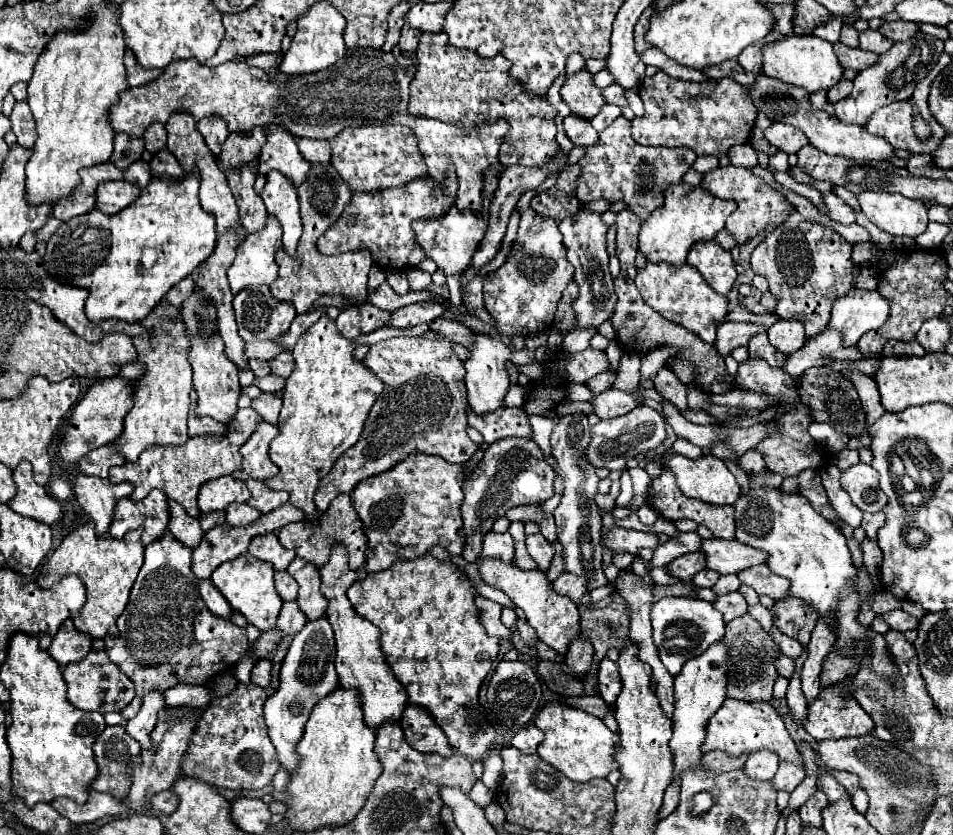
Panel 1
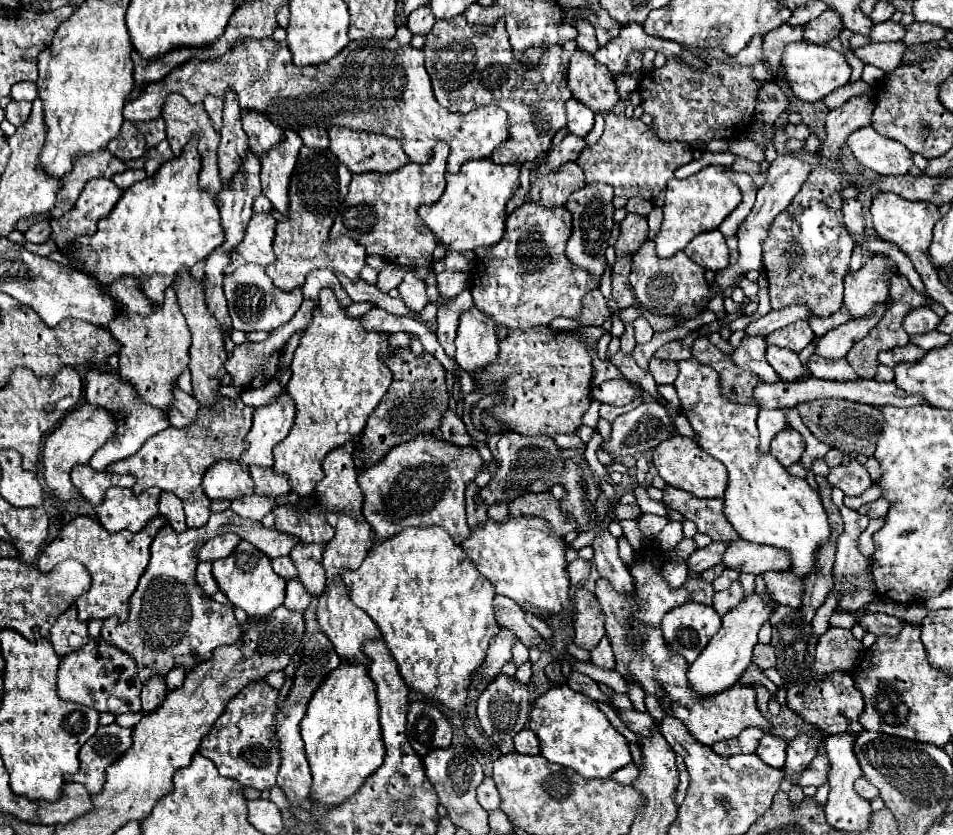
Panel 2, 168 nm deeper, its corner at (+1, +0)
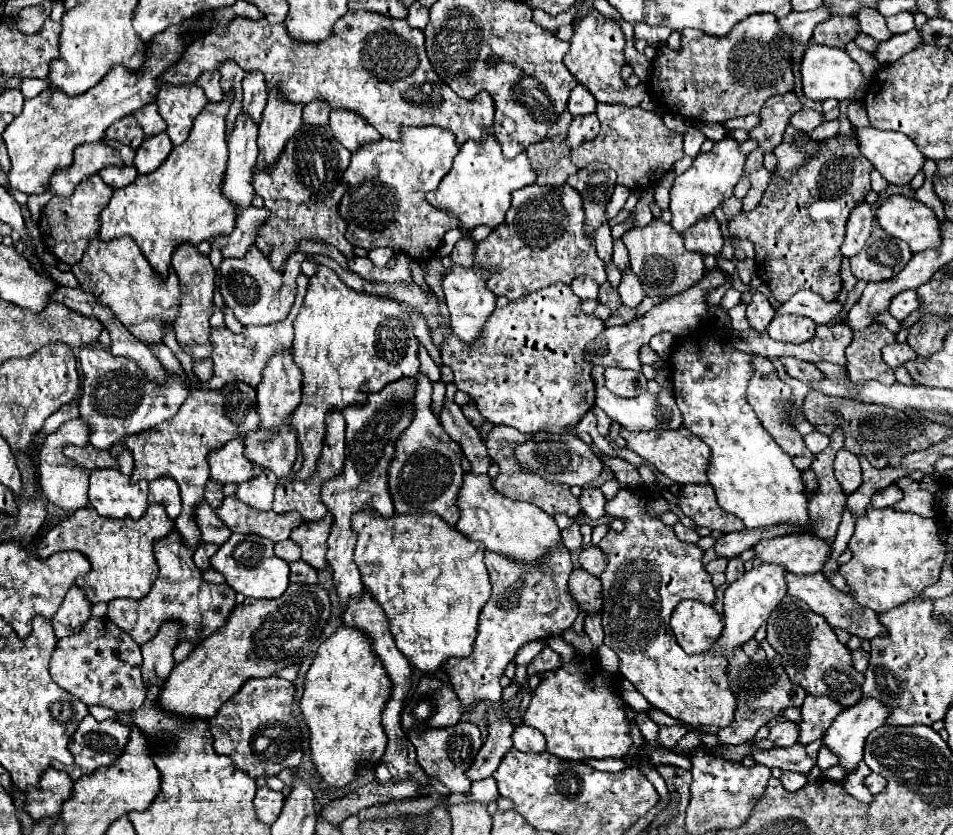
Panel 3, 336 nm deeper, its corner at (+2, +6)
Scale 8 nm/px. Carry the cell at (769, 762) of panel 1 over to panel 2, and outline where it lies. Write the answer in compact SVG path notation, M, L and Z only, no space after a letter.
M764 735L758 743L756 755L770 767L782 769L784 767L784 749L786 749L786 741L782 737L776 735Z

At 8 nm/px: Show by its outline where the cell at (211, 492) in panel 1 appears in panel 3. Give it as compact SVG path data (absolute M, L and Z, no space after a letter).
M237 437L235 441L229 441L221 449L213 451L209 455L209 467L211 479L221 481L223 485L249 481L263 471L243 455L243 437Z

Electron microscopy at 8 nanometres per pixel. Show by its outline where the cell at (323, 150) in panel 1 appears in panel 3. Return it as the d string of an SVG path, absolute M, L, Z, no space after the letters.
M313 99L303 109L303 121L309 125L327 125L329 123L329 103L325 99Z

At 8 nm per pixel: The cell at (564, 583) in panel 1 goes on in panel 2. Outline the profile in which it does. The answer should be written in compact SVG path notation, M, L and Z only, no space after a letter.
M576 559L568 565L568 577L570 577L570 583L574 587L584 587L584 583L588 581L588 575L590 575L590 563L588 561Z

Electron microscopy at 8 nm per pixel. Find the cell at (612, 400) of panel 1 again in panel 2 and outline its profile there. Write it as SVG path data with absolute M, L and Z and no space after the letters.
M604 381L602 385L594 387L592 393L594 399L598 399L600 403L614 405L614 407L628 405L634 399L634 389L628 381Z

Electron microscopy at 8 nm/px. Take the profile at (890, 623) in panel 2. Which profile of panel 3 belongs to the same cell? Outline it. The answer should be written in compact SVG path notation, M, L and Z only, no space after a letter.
M789 573L787 575L787 593L791 597L797 597L797 599L803 599L813 613L825 617L825 621L835 629L835 627L841 627L841 629L847 629L851 635L859 637L859 639L873 639L877 635L883 635L887 633L887 629L883 629L883 625L879 623L879 615L867 607L861 607L851 595L835 589L823 573L813 573L813 575L795 575L795 573Z

